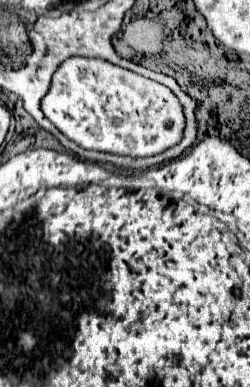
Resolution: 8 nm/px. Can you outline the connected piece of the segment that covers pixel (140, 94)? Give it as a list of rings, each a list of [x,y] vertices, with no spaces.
[[[71,57],[55,71],[41,109],[77,145],[129,157],[149,157],[173,147],[185,127],[181,103],[165,85],[113,63],[85,57]]]

